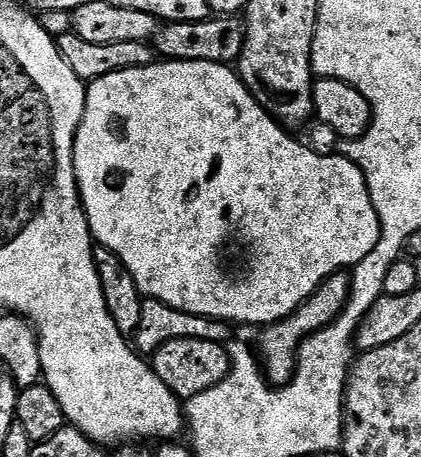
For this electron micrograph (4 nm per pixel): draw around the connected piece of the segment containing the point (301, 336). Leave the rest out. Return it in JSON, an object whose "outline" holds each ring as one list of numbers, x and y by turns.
{"outline":[[343,272,334,274,324,280,318,288,294,312,284,320,273,322,261,331,262,354,260,350,260,366,264,371,267,383,284,386,292,380,294,367,298,365,298,349,302,342,318,330,334,322,336,316,344,308,350,295,350,274]]}

